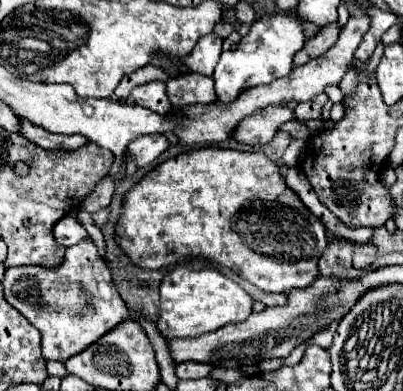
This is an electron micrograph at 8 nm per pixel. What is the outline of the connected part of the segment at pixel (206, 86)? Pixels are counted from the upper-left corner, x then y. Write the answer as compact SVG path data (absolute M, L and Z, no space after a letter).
M182 74L166 82L166 92L174 108L216 102L214 80L200 74Z

